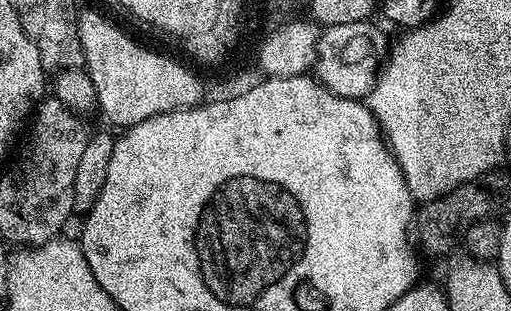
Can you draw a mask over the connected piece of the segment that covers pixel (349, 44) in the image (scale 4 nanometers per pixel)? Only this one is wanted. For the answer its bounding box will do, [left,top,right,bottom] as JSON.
[313,20,388,99]

